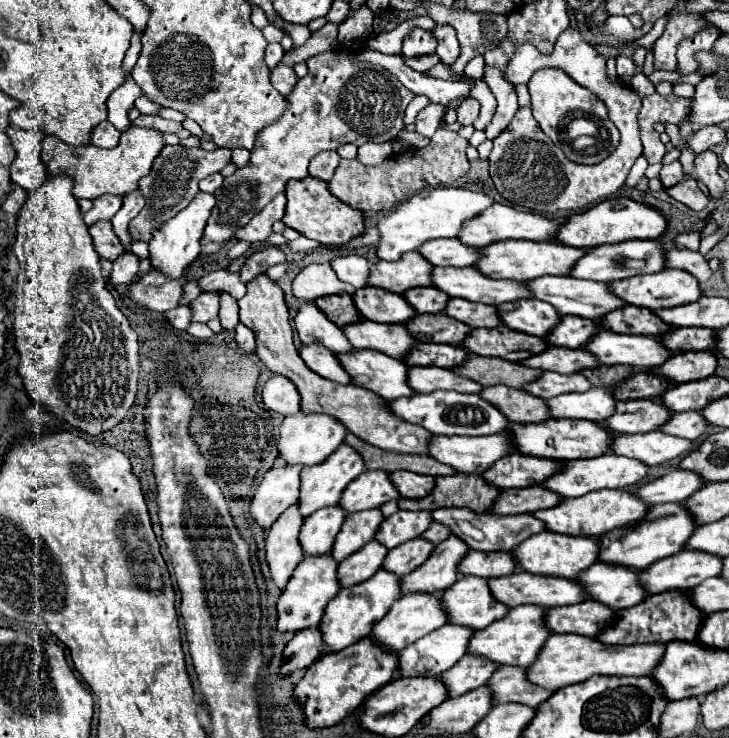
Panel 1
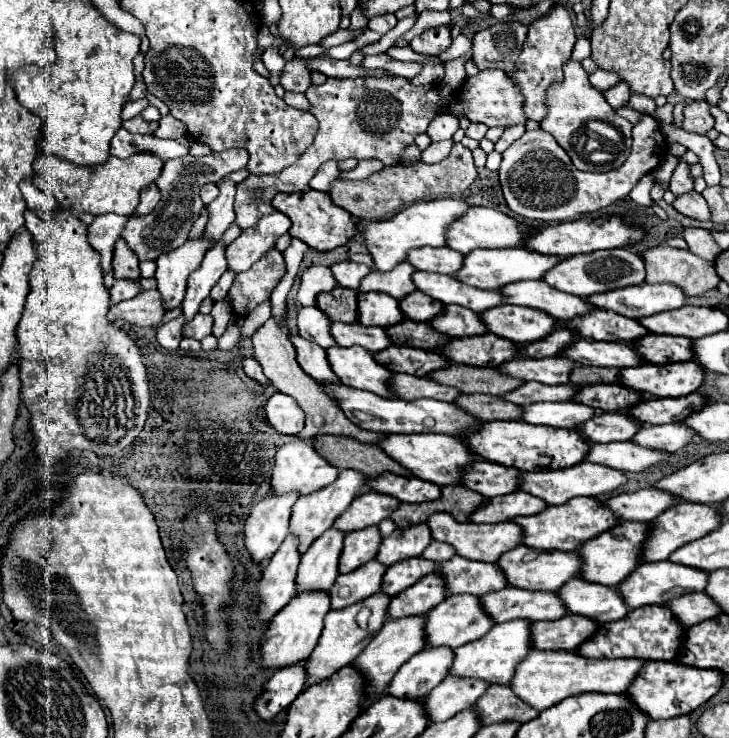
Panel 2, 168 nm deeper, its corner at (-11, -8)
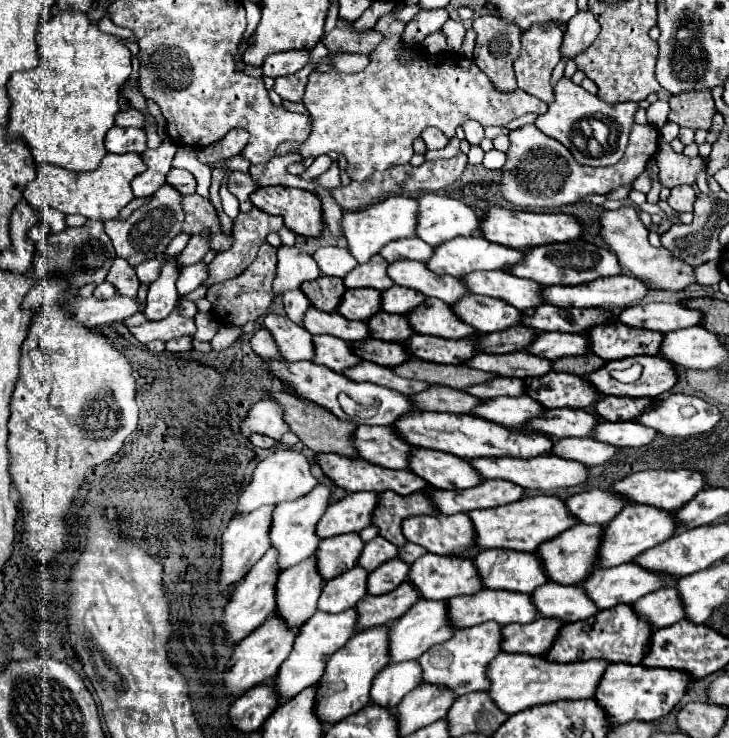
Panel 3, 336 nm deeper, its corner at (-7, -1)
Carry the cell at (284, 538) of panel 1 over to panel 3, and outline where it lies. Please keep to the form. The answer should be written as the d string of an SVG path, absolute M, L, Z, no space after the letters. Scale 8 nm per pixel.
M270 548L252 566L252 570L246 574L244 582L240 582L236 586L236 590L232 592L232 598L230 598L226 612L224 612L224 626L228 632L228 642L238 644L252 630L256 630L268 616L272 616L276 612L276 576L280 574L280 570L276 570L276 562L278 562L276 548Z

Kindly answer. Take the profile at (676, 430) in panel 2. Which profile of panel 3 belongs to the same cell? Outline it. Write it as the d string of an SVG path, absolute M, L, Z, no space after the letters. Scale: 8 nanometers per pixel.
M600 422L592 434L596 440L620 448L640 448L650 444L656 436L656 430L650 426L640 426L640 422Z

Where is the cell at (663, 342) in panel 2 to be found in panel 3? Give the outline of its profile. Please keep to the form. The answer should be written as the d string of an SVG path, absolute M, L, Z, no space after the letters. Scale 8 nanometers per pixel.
M622 322L596 326L588 332L592 352L602 360L620 360L636 354L656 356L660 354L660 342L664 334L654 330L636 330L622 326Z

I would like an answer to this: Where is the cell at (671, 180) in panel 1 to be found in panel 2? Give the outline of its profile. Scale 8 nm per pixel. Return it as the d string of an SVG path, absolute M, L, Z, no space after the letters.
M680 159L674 173L672 173L672 179L670 179L670 191L678 197L682 193L688 193L694 189L694 179L690 175L690 167Z

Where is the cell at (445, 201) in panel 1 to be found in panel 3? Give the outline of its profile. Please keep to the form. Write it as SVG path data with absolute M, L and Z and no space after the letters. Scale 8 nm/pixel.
M388 196L386 200L368 206L364 210L346 212L342 216L342 232L348 242L350 254L360 262L368 262L368 258L380 254L382 246L386 246L392 240L400 238L412 238L416 236L416 214L418 214L418 202L410 196Z

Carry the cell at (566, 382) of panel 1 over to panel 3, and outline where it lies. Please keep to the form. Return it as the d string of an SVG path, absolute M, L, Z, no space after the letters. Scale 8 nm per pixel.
M494 378L486 384L470 386L466 392L478 398L498 398L498 396L522 396L526 394L524 380L520 378Z

